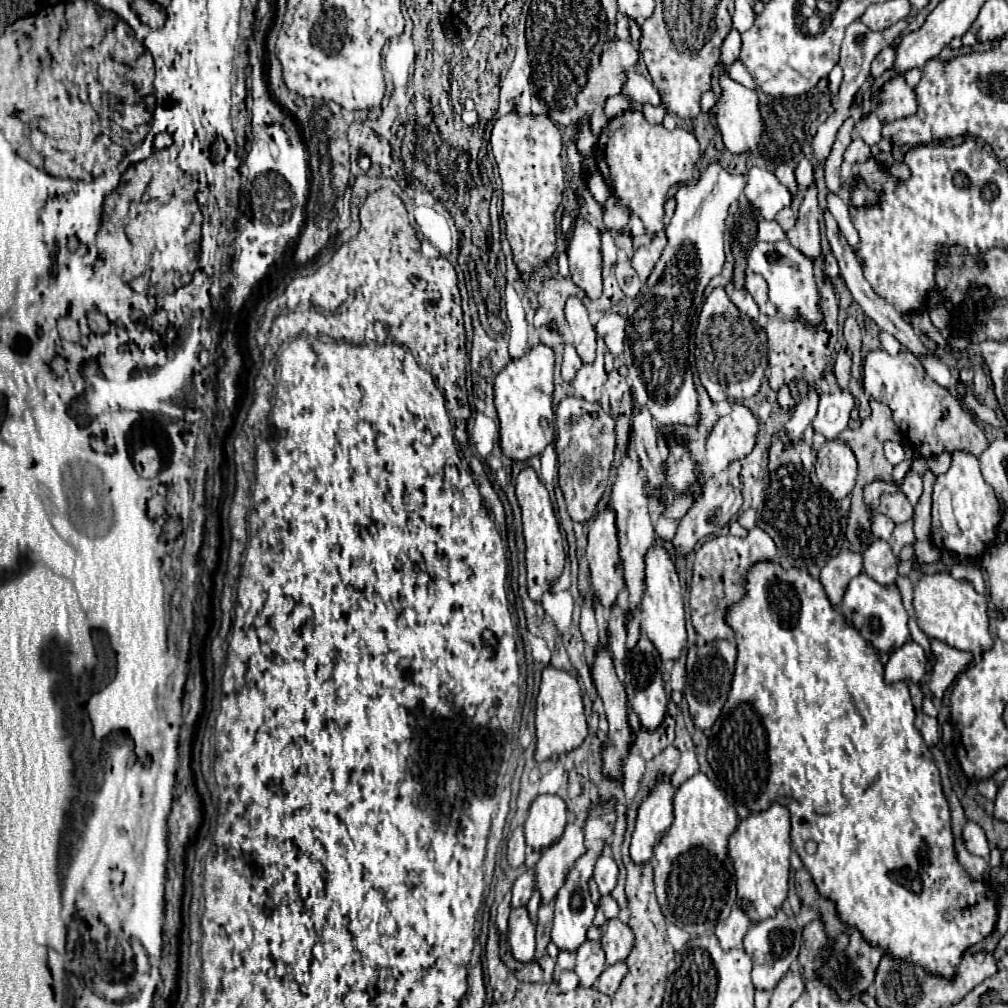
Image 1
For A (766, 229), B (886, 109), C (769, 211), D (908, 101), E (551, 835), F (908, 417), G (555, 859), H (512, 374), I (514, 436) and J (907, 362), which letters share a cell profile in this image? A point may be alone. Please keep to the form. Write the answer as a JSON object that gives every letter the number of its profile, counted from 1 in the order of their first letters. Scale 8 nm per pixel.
{"A":1,"B":2,"C":3,"D":2,"E":4,"F":5,"G":6,"H":7,"I":7,"J":5}

